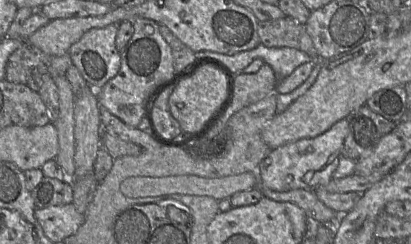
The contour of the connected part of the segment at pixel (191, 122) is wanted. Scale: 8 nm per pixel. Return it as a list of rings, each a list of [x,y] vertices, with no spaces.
[[[211,65],[202,66],[195,75],[184,79],[172,89],[168,98],[169,111],[181,130],[194,132],[202,128],[213,111],[224,103],[228,95],[228,80],[225,74]]]

